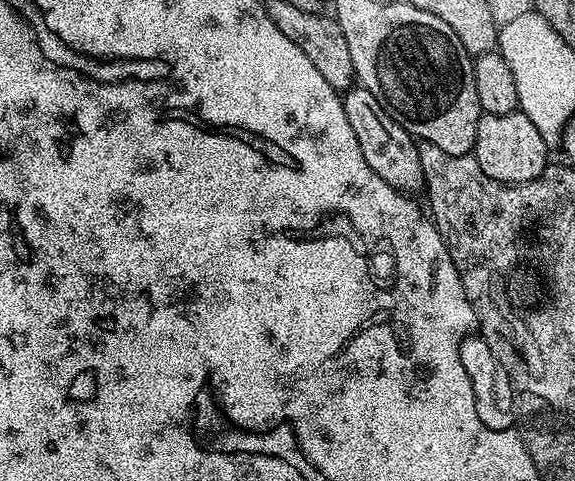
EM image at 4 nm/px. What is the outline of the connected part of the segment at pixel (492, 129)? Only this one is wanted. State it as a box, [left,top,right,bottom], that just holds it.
[472,110,548,184]

